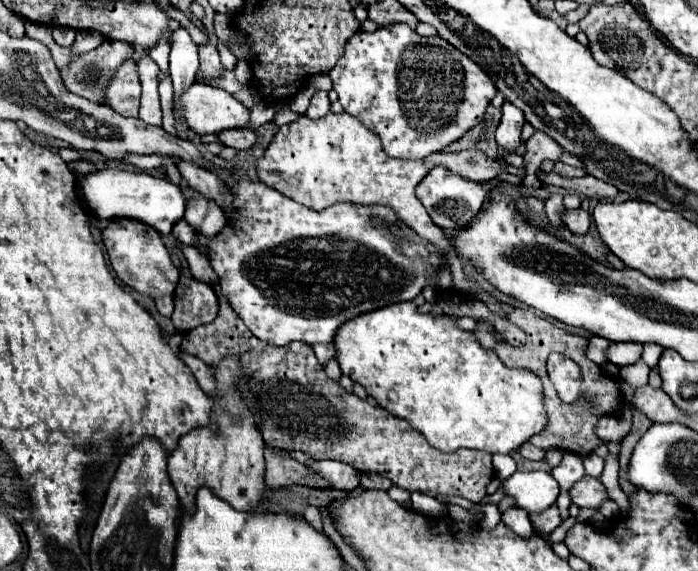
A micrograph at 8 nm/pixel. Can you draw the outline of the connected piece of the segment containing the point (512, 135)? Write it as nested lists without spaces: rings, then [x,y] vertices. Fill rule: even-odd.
[[[505,101],[501,111],[503,111],[503,115],[501,115],[501,123],[495,131],[495,139],[505,149],[515,149],[521,143],[521,127],[525,123],[525,115],[511,101]]]

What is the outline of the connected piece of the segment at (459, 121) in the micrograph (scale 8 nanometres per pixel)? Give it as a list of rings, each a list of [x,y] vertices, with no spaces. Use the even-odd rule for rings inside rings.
[[[405,23],[379,27],[373,33],[357,31],[347,41],[345,55],[331,69],[329,77],[345,113],[357,117],[363,125],[377,133],[389,157],[401,159],[423,159],[429,153],[441,151],[453,141],[461,139],[483,119],[489,101],[497,95],[495,83],[477,63],[471,63],[467,55],[451,47],[451,43],[447,43],[445,39],[425,39],[417,35]]]

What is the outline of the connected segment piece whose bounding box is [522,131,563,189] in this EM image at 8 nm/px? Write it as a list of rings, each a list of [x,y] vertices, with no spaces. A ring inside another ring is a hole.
[[[535,131],[531,135],[531,139],[527,141],[527,153],[525,153],[525,171],[526,176],[522,180],[522,184],[527,188],[538,189],[543,184],[535,176],[539,171],[539,163],[545,159],[557,161],[561,157],[563,149],[559,147],[559,143],[555,143],[555,139],[551,139],[547,133],[543,131]]]

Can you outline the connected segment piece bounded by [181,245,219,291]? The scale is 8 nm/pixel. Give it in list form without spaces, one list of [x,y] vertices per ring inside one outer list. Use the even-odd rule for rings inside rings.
[[[181,245],[181,251],[183,251],[185,259],[187,259],[187,265],[189,265],[191,275],[193,275],[195,279],[211,285],[211,287],[217,291],[217,285],[219,285],[219,283],[217,283],[217,275],[215,275],[215,271],[213,271],[209,259],[207,259],[205,255],[201,255],[195,247]]]

